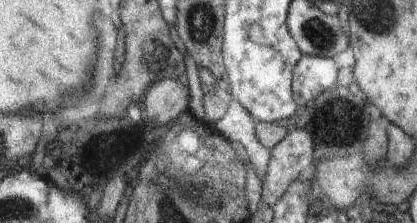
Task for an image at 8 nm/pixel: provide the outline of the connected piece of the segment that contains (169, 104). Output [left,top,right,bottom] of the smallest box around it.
[141,76,189,125]

